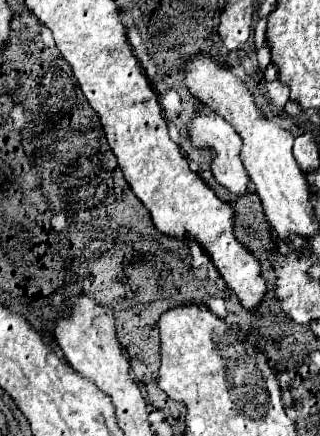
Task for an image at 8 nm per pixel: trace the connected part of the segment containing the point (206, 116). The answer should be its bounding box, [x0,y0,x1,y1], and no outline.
[189,105,249,195]

